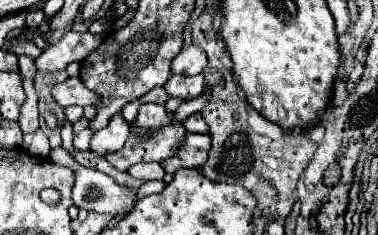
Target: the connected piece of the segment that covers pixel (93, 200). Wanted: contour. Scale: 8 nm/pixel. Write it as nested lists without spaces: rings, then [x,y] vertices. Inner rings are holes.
[[[53,148],[51,160],[69,166],[75,172],[73,202],[77,208],[117,216],[119,212],[129,212],[135,206],[137,190],[123,188],[103,172],[81,166],[65,148]]]

